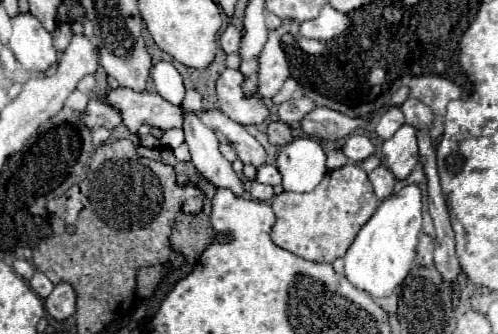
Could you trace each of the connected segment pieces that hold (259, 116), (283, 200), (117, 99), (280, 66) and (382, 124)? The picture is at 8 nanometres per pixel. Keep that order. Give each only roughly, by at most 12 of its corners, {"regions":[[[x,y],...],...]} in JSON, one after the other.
{"regions":[[[227,68],[217,78],[221,112],[243,126],[269,114],[259,94],[245,100],[241,72]],[[361,166],[271,198],[271,240],[305,260],[347,252],[379,200]],[[109,90],[103,98],[123,114],[131,134],[139,126],[183,128],[187,110],[159,94]],[[285,19],[269,32],[259,60],[259,94],[273,98],[291,76],[280,39],[297,34]],[[399,106],[383,112],[377,134],[389,140],[405,124]]]}

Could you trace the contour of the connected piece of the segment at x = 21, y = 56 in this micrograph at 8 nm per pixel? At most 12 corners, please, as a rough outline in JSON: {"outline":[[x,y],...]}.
{"outline":[[31,12],[13,16],[9,48],[25,70],[57,62],[51,34]]}

